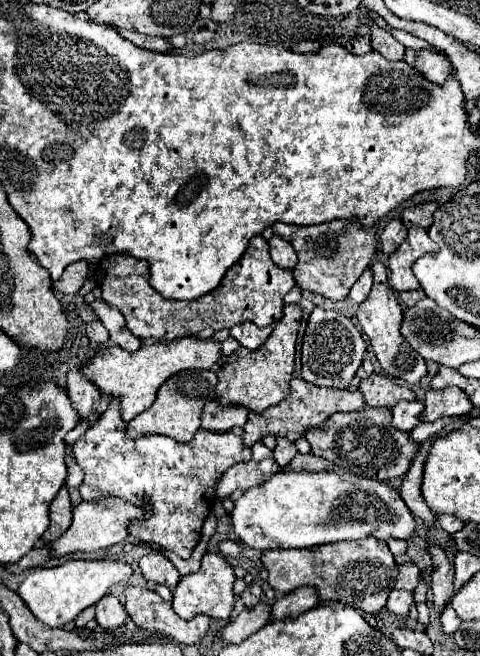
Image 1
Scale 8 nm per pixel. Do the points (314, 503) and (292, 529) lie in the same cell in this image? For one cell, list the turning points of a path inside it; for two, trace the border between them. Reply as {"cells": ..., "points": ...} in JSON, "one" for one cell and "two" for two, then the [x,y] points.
{"cells":"one","points":[[302,515]]}

